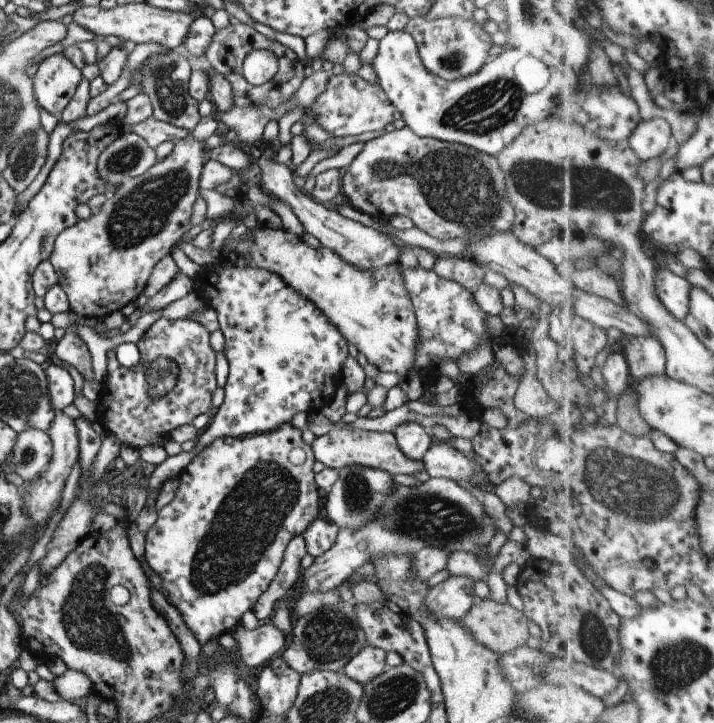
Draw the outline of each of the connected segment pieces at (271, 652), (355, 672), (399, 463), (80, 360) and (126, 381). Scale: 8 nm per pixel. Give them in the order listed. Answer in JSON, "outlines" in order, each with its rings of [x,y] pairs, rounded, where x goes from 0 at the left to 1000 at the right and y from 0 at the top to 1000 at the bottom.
{"outlines":[[[[378,859],[366,860],[356,871],[336,863],[325,877],[332,891],[329,906],[333,914],[347,924],[378,916],[389,902],[395,902],[405,885],[405,881]]],[[[513,892],[485,921],[482,932],[501,946],[515,946],[541,927],[542,903],[522,892]]],[[[471,591],[452,603],[443,604],[436,614],[441,636],[447,636],[457,646],[476,649],[482,645],[510,645],[510,647],[529,647],[552,658],[574,657],[581,660],[585,653],[597,650],[592,636],[577,636],[557,620],[552,599],[513,596]]],[[[106,450],[92,454],[90,465],[80,473],[77,487],[87,501],[104,506],[118,521],[118,526],[129,528],[132,523],[129,495],[120,474],[106,462]]],[[[224,438],[209,455],[199,463],[199,467],[190,474],[196,488],[196,497],[193,502],[183,508],[174,508],[162,497],[162,481],[151,484],[150,487],[150,515],[147,524],[143,528],[143,542],[139,549],[133,553],[134,557],[134,570],[137,570],[137,578],[133,584],[146,589],[147,596],[160,598],[164,603],[172,607],[175,611],[192,617],[217,617],[217,615],[230,615],[231,609],[235,607],[235,603],[244,592],[252,592],[258,588],[269,588],[269,581],[280,573],[298,573],[297,563],[297,542],[303,539],[303,490],[301,484],[296,479],[296,461],[280,448],[272,440],[263,441],[234,441]]]]}

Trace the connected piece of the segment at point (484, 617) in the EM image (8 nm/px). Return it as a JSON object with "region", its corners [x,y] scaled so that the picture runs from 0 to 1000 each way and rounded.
{"region":[[[688,827],[669,830],[661,837],[661,844],[643,855],[644,863],[683,899],[695,906],[704,906],[734,895],[739,882],[748,876],[745,862],[739,858],[734,844],[720,841],[713,833],[700,834]]]}

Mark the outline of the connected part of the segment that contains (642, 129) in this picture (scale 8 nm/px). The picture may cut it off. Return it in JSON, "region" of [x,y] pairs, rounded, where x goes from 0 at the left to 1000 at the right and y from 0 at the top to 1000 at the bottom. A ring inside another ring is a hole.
{"region":[[[933,163],[898,165],[891,183],[880,191],[898,221],[924,219],[944,198],[941,174]]]}

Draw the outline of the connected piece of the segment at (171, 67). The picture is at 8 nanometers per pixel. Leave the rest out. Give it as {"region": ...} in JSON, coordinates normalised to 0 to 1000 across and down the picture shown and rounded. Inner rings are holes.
{"region":[[[241,68],[232,75],[216,75],[197,90],[200,127],[207,130],[214,147],[214,162],[218,166],[235,169],[252,177],[261,177],[266,184],[280,166],[279,141],[266,133],[263,112],[269,89]]]}

